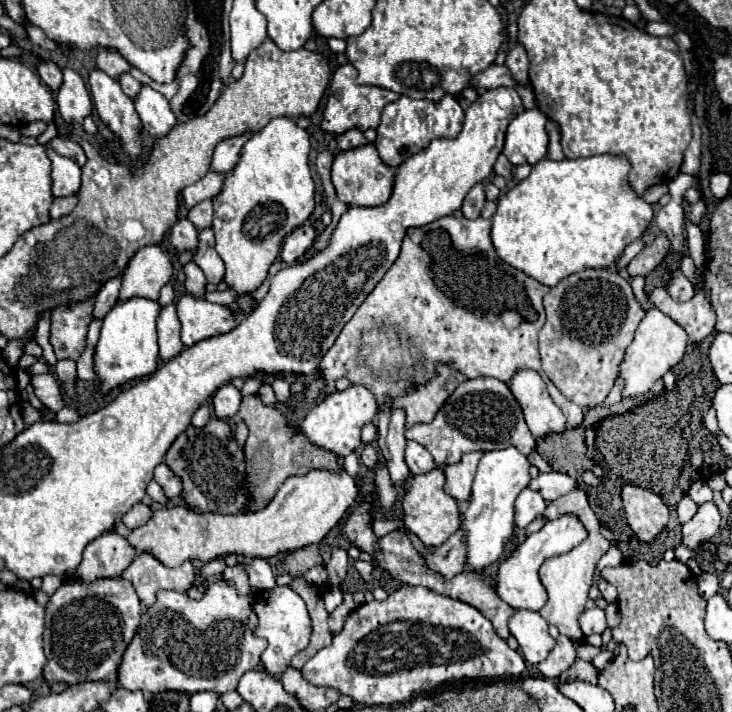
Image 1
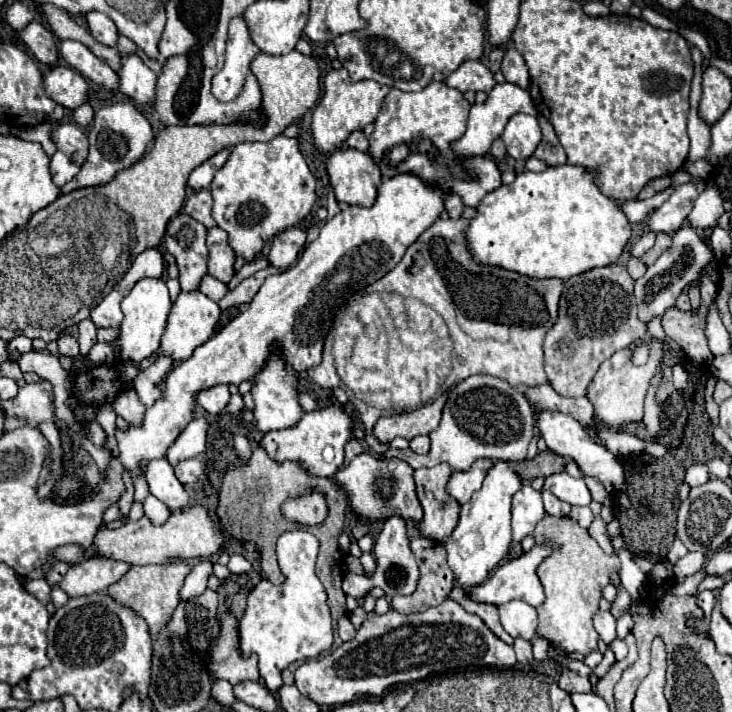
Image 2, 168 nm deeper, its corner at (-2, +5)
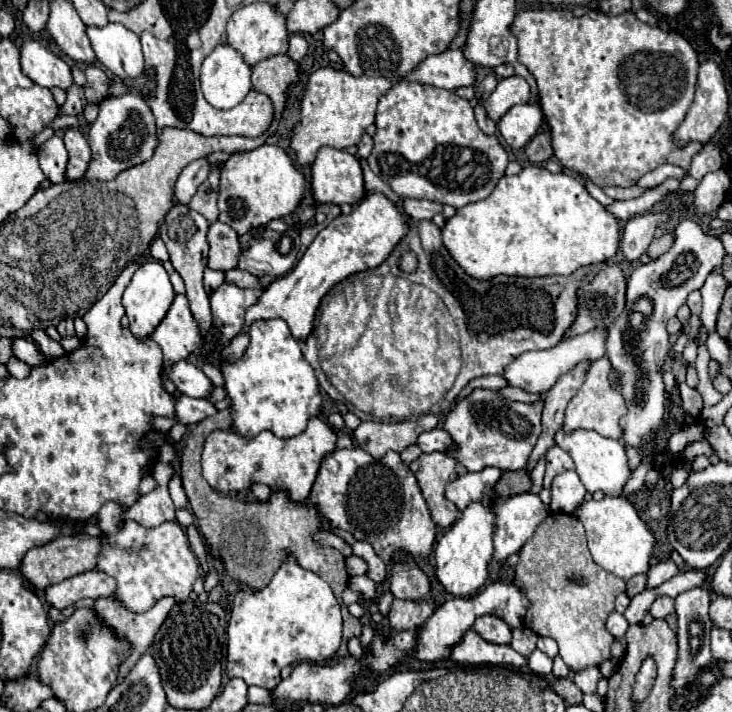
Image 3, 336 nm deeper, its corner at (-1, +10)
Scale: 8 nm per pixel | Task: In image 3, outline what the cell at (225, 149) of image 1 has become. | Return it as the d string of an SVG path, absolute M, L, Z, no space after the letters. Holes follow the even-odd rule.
M200 158L200 160L194 160L192 164L188 164L180 172L176 188L174 188L174 194L176 194L178 202L186 204L196 194L198 186L208 178L208 174L210 174L212 168L214 168L214 164L210 164L208 158Z

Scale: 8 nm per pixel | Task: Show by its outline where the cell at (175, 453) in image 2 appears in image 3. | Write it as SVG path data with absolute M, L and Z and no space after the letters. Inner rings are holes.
M174 472L174 476L170 478L170 482L168 482L168 490L170 490L170 496L172 496L176 508L184 508L184 506L188 506L188 498L186 498L186 492L184 492L184 488L182 488L182 478L180 478L178 472Z

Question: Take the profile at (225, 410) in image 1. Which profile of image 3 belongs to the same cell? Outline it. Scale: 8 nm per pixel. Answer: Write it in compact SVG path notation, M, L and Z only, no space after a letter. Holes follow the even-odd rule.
M180 360L172 366L170 372L170 380L176 384L176 388L192 398L208 398L214 390L214 384L210 382L210 378L194 364Z

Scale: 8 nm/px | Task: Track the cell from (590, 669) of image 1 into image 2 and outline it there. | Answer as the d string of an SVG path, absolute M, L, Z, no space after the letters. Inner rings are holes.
M565 669L561 673L561 679L557 681L557 685L567 691L567 693L589 693L591 691L591 683L587 677L579 677L577 673Z

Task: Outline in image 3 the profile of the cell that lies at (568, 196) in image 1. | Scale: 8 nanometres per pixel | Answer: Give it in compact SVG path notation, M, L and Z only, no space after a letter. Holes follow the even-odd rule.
M526 166L520 174L508 178L500 178L500 182L496 184L494 192L480 200L480 202L472 202L464 208L460 208L456 212L456 216L452 216L450 220L446 220L446 226L442 228L442 240L444 240L444 246L450 250L450 254L454 256L454 260L466 270L466 274L470 274L472 278L478 278L478 280L488 280L492 276L498 276L498 274L508 274L508 276L552 276L552 274L572 274L574 270L578 270L580 266L588 266L588 264L600 264L600 262L606 262L610 260L616 252L618 252L618 246L620 246L620 226L618 226L618 220L614 214L610 214L606 210L606 206L602 206L598 200L594 200L584 182L574 178L572 174L568 172L558 172L558 174L552 174L552 172L546 172L546 168L542 166Z

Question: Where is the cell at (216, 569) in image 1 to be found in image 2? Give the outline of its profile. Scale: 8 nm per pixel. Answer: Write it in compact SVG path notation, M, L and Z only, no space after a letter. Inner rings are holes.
M201 561L197 563L191 573L185 577L183 589L181 589L181 601L187 601L191 597L199 597L205 589L207 589L207 579L213 571L213 563L211 561Z

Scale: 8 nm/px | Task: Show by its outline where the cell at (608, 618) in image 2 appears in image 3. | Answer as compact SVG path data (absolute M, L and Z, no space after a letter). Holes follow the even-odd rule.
M612 612L608 618L606 618L606 628L612 636L624 636L626 630L628 630L628 622L622 614L618 612Z

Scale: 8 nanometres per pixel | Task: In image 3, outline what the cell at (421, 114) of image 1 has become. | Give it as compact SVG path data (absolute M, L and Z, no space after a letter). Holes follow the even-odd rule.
M396 82L380 96L374 124L374 148L366 162L402 198L428 198L462 208L486 198L504 176L506 150L478 128L472 104L452 90Z

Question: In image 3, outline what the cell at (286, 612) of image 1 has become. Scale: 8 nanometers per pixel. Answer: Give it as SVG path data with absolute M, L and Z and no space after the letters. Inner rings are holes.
M284 560L266 588L236 592L228 622L226 676L238 676L246 684L274 690L284 666L328 660L338 650L340 640L342 616L332 588L318 574L304 568L302 578L298 578L296 566Z

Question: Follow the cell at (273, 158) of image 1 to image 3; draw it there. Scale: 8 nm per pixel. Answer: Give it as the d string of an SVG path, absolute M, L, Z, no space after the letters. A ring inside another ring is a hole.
M264 144L250 152L232 154L220 166L220 170L222 172L218 192L218 220L232 226L238 236L254 232L256 228L268 224L274 218L290 216L304 200L306 178L280 146Z

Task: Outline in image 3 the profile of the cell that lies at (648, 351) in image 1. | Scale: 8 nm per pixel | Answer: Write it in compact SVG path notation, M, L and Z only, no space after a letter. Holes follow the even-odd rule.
M606 356L592 362L584 384L580 386L580 390L576 392L576 396L570 400L570 404L566 408L566 418L564 418L564 426L562 426L564 432L584 428L584 430L596 430L598 434L602 434L606 438L620 440L620 418L624 414L628 414L628 406L624 402L624 396L620 394L620 390L616 390L616 386L610 382L612 372L614 372L612 364L608 362Z

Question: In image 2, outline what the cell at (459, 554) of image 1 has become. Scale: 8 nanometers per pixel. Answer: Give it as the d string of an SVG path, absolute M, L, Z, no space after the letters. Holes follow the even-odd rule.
M417 537L411 539L411 551L417 557L421 579L417 585L417 591L411 597L393 597L391 609L409 615L409 613L421 613L429 607L441 605L445 599L449 599L449 593L453 589L453 573L449 571L447 559L445 559L445 547L441 543L435 543L433 539Z

